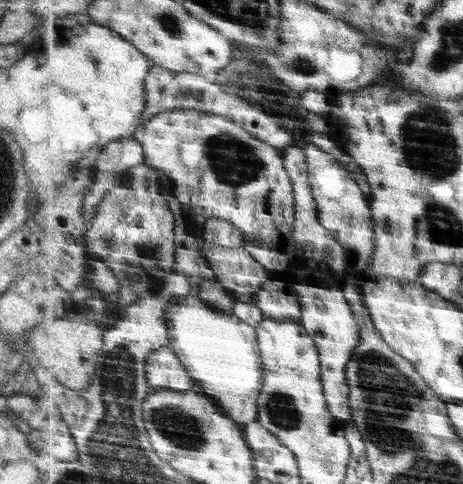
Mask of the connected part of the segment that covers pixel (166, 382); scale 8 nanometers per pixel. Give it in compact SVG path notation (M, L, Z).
M169 348L153 352L147 362L147 380L152 390L170 389L186 392L195 388L195 380L191 378L189 370Z

